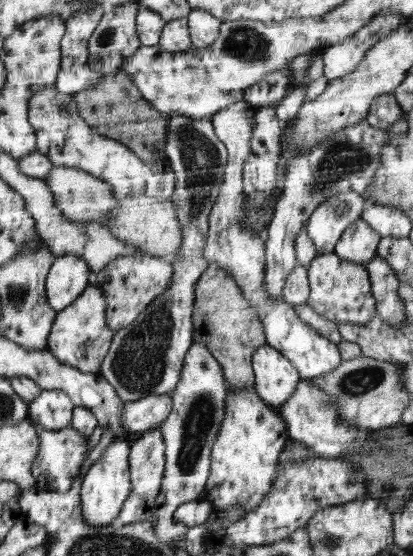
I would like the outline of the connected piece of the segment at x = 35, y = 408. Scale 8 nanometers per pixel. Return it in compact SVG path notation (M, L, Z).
M42 390L29 404L29 419L46 430L57 431L71 426L71 414L76 404L61 390Z

